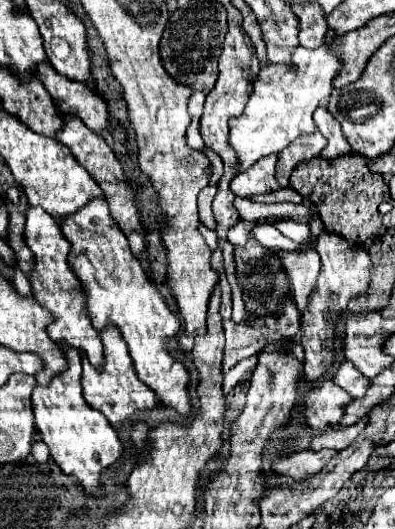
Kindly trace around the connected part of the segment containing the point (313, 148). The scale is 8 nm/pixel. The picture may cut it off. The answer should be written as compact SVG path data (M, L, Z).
M314 131L310 135L300 135L298 141L288 145L288 149L284 149L280 153L278 167L276 167L276 179L278 179L280 187L288 187L288 179L298 163L320 157L320 151L324 147L326 147L326 139L322 137L320 131Z

